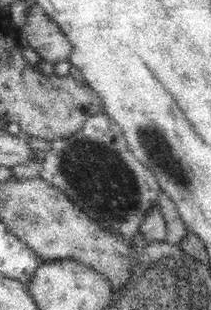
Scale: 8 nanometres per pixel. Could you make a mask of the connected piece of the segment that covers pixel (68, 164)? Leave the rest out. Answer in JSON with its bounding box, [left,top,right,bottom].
[40,112,161,248]

